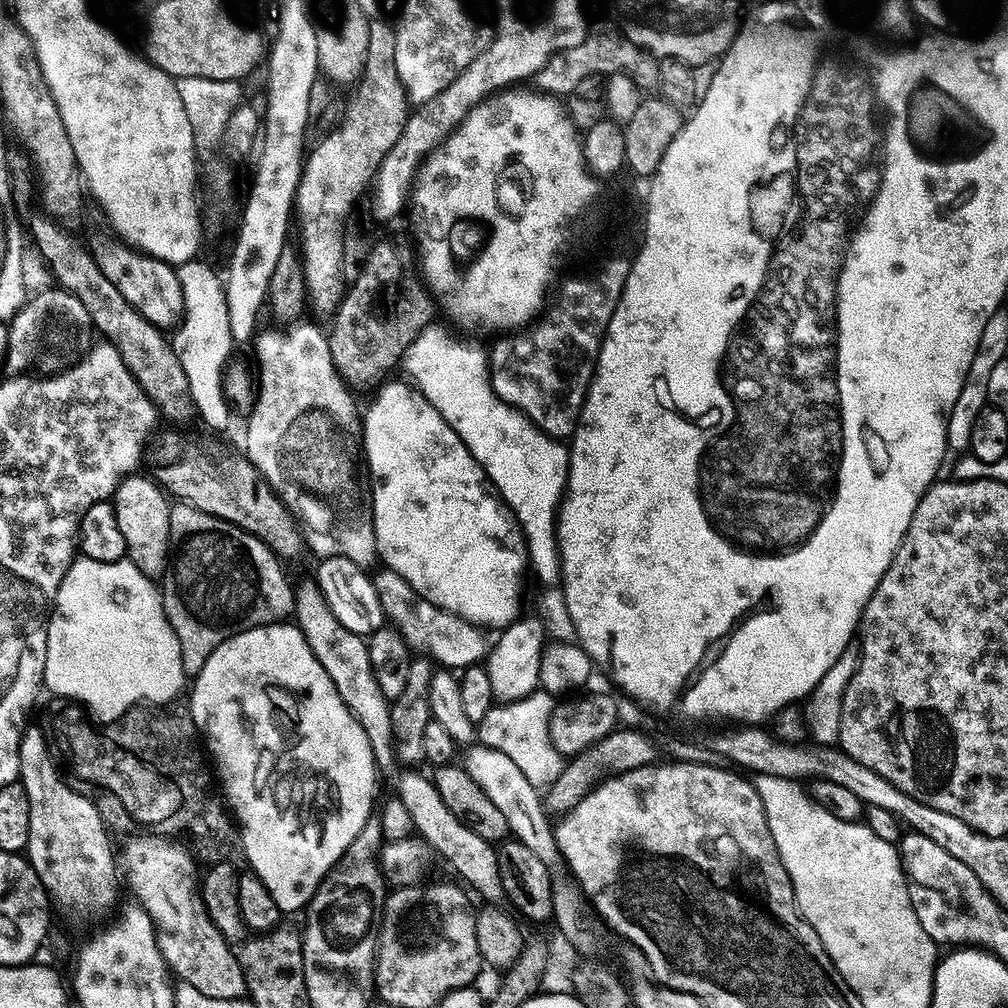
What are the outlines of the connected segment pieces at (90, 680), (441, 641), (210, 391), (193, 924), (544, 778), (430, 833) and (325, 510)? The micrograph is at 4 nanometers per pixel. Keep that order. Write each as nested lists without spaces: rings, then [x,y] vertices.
[[[86,555],[73,560],[58,586],[48,617],[44,688],[56,696],[65,696],[65,701],[83,706],[91,719],[100,724],[119,720],[129,708],[135,708],[141,702],[148,706],[172,702],[184,671],[178,634],[174,634],[164,606],[157,581],[142,574],[131,560],[98,562]]]
[[[385,568],[379,571],[373,575],[375,593],[378,594],[387,621],[407,642],[411,651],[450,670],[462,670],[485,659],[488,642],[485,642],[485,633],[481,629],[434,606],[433,603],[426,602],[408,582],[393,571]]]
[[[200,258],[187,260],[175,267],[176,277],[182,288],[184,313],[181,316],[180,324],[173,331],[170,341],[173,352],[175,352],[188,379],[190,397],[197,417],[200,416],[201,420],[212,430],[224,430],[227,428],[230,418],[232,419],[232,412],[228,407],[228,402],[224,399],[222,381],[225,366],[229,361],[228,356],[234,348],[235,340],[230,328],[230,315],[228,314],[223,279],[219,273],[217,275],[211,266],[202,260]]]
[[[144,834],[136,836],[124,848],[122,864],[128,867],[128,884],[136,895],[135,903],[146,910],[156,928],[156,941],[160,953],[168,966],[169,973],[177,981],[189,984],[204,995],[216,999],[241,999],[245,995],[244,975],[238,966],[232,947],[224,939],[224,935],[214,926],[204,908],[198,891],[198,872],[196,876],[197,861],[187,847],[184,848],[175,839],[159,834]]]
[[[537,690],[514,703],[493,705],[476,728],[479,743],[488,748],[502,750],[514,762],[514,766],[526,775],[526,780],[537,788],[546,788],[552,784],[566,763],[565,757],[550,738],[550,714],[553,713],[555,703],[551,693]]]
[[[420,770],[405,772],[408,773],[396,784],[395,795],[402,802],[402,806],[406,806],[406,810],[410,810],[415,835],[419,839],[425,840],[433,853],[439,857],[441,855],[449,866],[461,876],[459,879],[473,893],[476,891],[485,900],[483,901],[485,905],[503,909],[508,904],[508,895],[502,886],[497,845],[474,834],[474,830],[470,830],[470,826],[461,822],[450,810],[450,806],[446,806],[446,802],[442,802],[442,794],[438,794],[435,784],[427,775],[423,776]]]
[[[297,322],[285,330],[276,330],[280,332],[264,332],[255,337],[256,342],[256,360],[260,363],[260,380],[258,376],[258,387],[255,389],[255,404],[251,412],[246,416],[248,421],[248,429],[244,432],[244,448],[248,460],[260,472],[260,477],[272,487],[277,498],[280,499],[289,512],[296,517],[300,531],[302,533],[303,543],[310,551],[316,555],[316,558],[326,556],[337,556],[338,558],[346,558],[350,562],[354,562],[358,567],[365,570],[371,569],[371,564],[377,563],[376,555],[376,535],[374,534],[374,522],[372,521],[371,507],[366,503],[366,496],[360,493],[360,476],[356,473],[356,467],[362,464],[362,412],[356,409],[356,404],[352,401],[353,393],[347,384],[341,380],[336,373],[332,359],[330,358],[330,346],[325,329],[322,327],[315,328],[312,324],[304,324],[305,322]]]

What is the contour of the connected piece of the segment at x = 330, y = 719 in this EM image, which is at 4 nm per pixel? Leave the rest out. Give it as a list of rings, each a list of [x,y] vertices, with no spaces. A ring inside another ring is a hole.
[[[292,622],[278,624],[264,624],[261,628],[251,628],[233,636],[225,636],[224,641],[206,658],[206,666],[199,672],[200,684],[194,689],[194,704],[190,711],[195,720],[200,720],[200,728],[208,732],[208,740],[212,740],[212,752],[216,752],[216,760],[220,760],[220,772],[224,772],[226,791],[232,796],[232,805],[235,807],[233,817],[240,829],[243,859],[248,859],[247,867],[258,878],[262,878],[262,886],[270,890],[270,897],[280,908],[281,913],[299,913],[307,909],[312,895],[320,881],[328,875],[331,868],[339,862],[342,854],[358,838],[358,830],[366,826],[366,822],[373,819],[372,803],[376,800],[376,755],[372,752],[370,738],[366,738],[366,730],[354,718],[354,714],[342,702],[338,690],[334,690],[334,682],[330,682],[330,674],[322,670],[322,662],[314,658],[314,650],[306,646],[306,638],[300,629]]]

